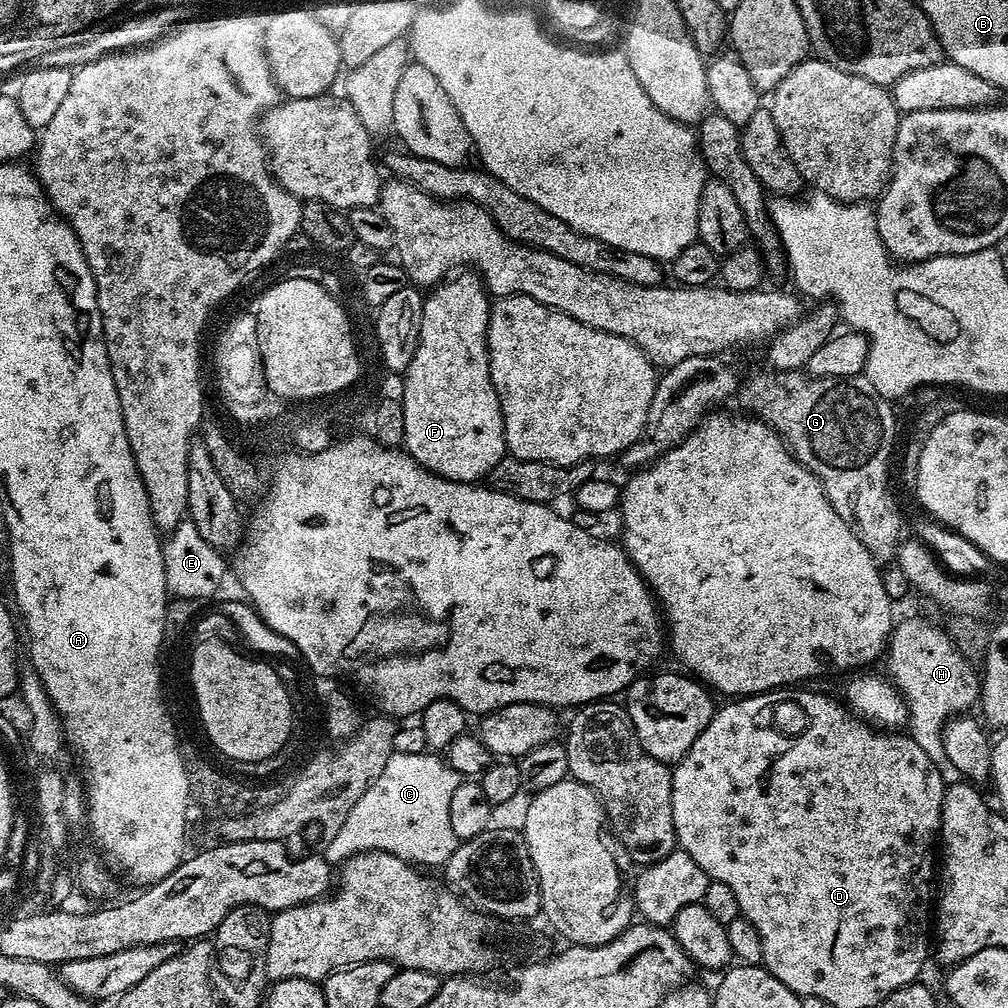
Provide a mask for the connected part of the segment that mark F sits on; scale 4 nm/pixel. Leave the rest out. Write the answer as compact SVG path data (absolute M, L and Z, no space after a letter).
M460 270L449 275L431 289L432 293L424 296L424 309L420 315L420 333L414 350L414 358L410 366L402 373L404 380L404 396L402 403L405 414L405 436L403 447L409 456L413 456L423 468L436 476L444 476L448 480L465 482L480 482L487 477L488 471L506 454L504 446L504 419L500 409L500 395L492 381L492 371L488 365L488 313L490 311L490 296L484 287L484 281L472 270Z

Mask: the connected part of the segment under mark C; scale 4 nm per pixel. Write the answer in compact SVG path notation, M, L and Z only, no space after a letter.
M427 751L418 754L398 754L393 752L391 758L382 766L376 779L362 794L364 804L354 802L356 812L352 813L352 820L342 822L346 834L354 834L356 830L356 846L360 842L366 844L362 828L382 828L382 830L368 830L372 836L382 834L382 838L390 836L390 828L434 828L434 838L442 838L442 858L447 860L458 846L454 830L450 830L450 797L454 790L458 790L462 777L448 765L447 759L440 760L436 754Z

